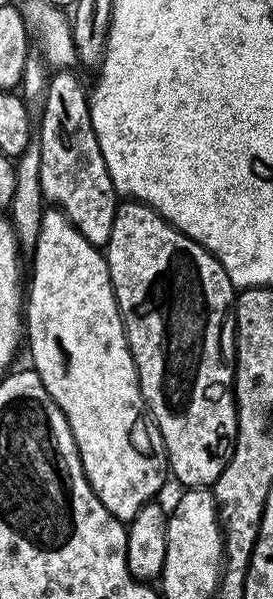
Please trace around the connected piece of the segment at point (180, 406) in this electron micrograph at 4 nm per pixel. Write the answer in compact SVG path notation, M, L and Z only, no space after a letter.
M123 200L115 207L115 219L113 220L113 236L109 236L105 247L105 257L109 276L113 284L115 299L119 305L119 315L123 317L123 330L127 334L127 346L137 368L139 387L143 393L144 403L150 413L155 427L161 432L163 447L167 453L167 464L172 479L176 478L183 488L190 487L214 487L215 481L225 472L225 464L233 456L235 437L239 431L239 411L235 405L235 392L233 389L233 370L229 365L229 356L235 352L235 319L233 307L237 297L236 287L231 285L225 268L216 260L201 244L197 244L189 236L185 236L176 226L166 222L158 212L143 202Z

